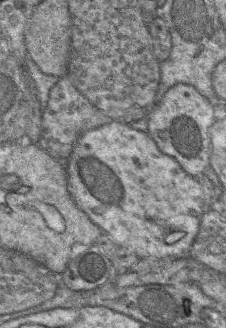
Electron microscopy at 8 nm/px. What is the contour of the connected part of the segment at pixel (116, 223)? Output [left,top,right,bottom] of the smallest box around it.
[66,120,209,259]

